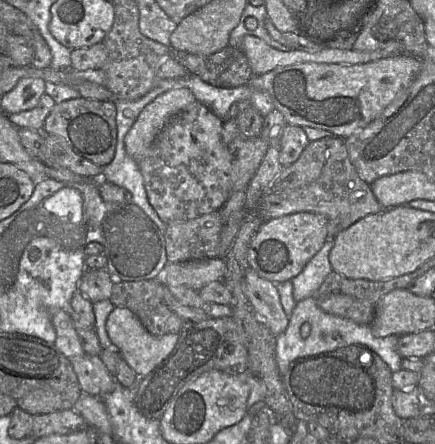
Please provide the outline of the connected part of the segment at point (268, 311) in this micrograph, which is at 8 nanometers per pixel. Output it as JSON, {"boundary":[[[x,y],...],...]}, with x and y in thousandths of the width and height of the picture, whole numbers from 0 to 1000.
{"boundary":[[[579,604],[563,613],[561,660],[579,696],[605,718],[630,757],[648,752],[664,730],[634,642],[598,624]]]}

